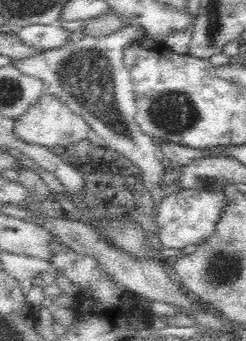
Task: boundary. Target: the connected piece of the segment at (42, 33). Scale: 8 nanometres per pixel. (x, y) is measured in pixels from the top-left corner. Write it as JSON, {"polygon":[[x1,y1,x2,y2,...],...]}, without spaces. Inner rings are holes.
{"polygon":[[60,22,50,25,28,25,17,29,19,39,26,46,36,46,47,51,57,49,66,44,69,31,64,29]]}

